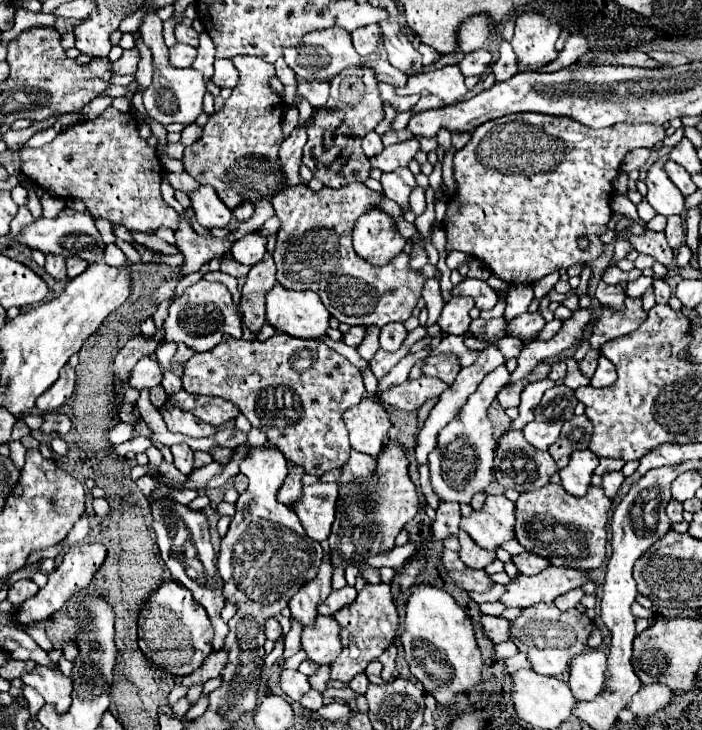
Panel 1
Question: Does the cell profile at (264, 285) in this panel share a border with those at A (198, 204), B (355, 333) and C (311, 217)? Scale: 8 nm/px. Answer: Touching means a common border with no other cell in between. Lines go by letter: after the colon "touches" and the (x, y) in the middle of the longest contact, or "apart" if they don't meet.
A: apart
B: apart
C: touches (275, 267)

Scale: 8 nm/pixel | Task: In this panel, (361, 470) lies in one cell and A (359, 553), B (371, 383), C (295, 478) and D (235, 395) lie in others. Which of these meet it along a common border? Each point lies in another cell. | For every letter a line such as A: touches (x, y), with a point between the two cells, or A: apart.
A: touches (362, 477)
B: apart
C: apart
D: touches (347, 458)

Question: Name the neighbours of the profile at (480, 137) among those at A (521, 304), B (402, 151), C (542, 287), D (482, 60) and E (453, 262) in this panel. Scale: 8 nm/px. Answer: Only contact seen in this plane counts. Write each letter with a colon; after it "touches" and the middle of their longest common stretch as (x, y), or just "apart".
A: touches (520, 284)
B: apart
C: touches (544, 275)
D: apart
E: touches (459, 251)

